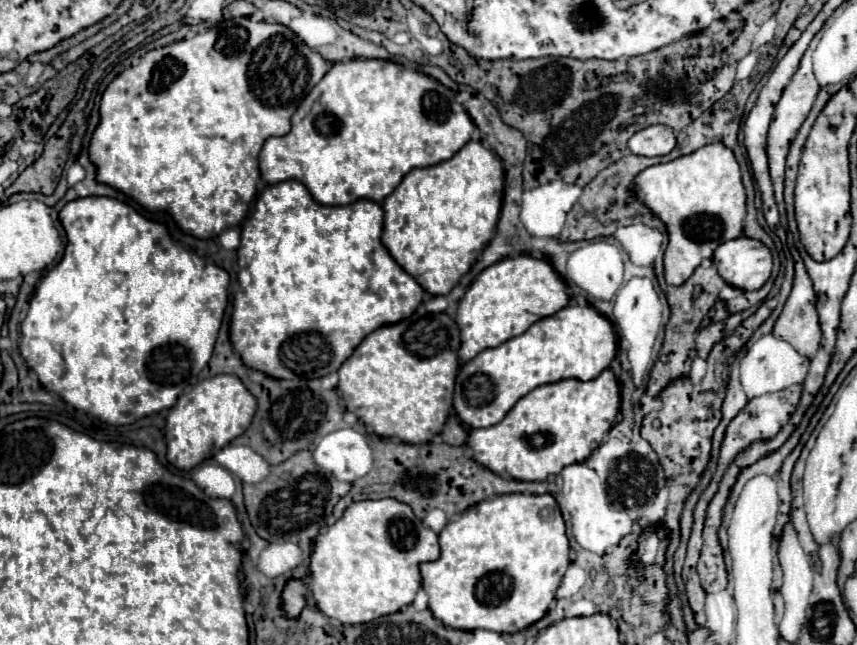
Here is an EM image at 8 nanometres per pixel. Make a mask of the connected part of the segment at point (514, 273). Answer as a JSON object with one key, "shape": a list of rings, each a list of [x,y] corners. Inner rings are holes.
{"shape":[[[520,254],[504,258],[482,270],[458,306],[460,310],[456,310],[456,322],[460,326],[462,340],[458,356],[462,362],[468,362],[482,350],[496,348],[506,340],[520,336],[536,320],[552,316],[568,306],[568,294],[564,280],[548,262]]]}

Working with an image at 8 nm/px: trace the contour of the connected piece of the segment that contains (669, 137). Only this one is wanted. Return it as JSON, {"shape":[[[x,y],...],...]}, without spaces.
{"shape":[[[648,126],[628,140],[628,150],[638,156],[664,156],[676,146],[676,134],[668,126]]]}

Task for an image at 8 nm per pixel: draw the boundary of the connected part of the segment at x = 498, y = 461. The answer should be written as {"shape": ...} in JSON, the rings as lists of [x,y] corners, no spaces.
{"shape":[[[606,368],[598,378],[582,382],[576,378],[570,380],[560,380],[554,384],[544,384],[522,396],[514,408],[506,414],[506,418],[494,426],[488,428],[478,428],[470,430],[468,434],[468,446],[472,450],[472,458],[486,466],[490,472],[504,476],[504,478],[514,478],[514,480],[548,480],[564,466],[584,462],[594,448],[598,448],[600,440],[606,436],[610,428],[600,428],[600,422],[606,422],[606,426],[612,426],[620,406],[620,388],[616,376]]]}

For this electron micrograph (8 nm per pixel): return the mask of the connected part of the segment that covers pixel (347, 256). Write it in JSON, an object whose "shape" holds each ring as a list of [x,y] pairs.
{"shape":[[[296,180],[272,184],[260,194],[254,214],[242,224],[238,292],[234,294],[230,320],[230,342],[248,368],[256,368],[278,380],[322,378],[338,372],[342,362],[370,332],[406,320],[416,312],[424,290],[382,246],[382,220],[384,212],[372,200],[358,200],[348,206],[324,206]]]}

